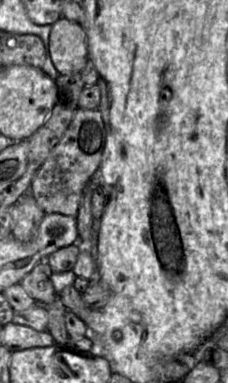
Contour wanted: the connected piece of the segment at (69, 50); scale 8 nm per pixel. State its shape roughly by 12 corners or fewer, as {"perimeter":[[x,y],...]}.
{"perimeter":[[61,17],[50,51],[60,74],[81,73],[90,61],[83,26]]}

